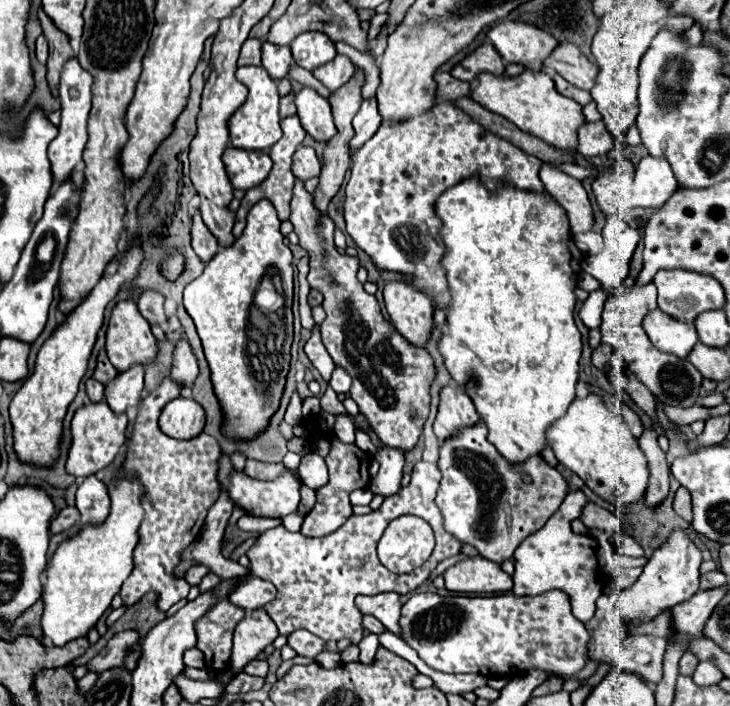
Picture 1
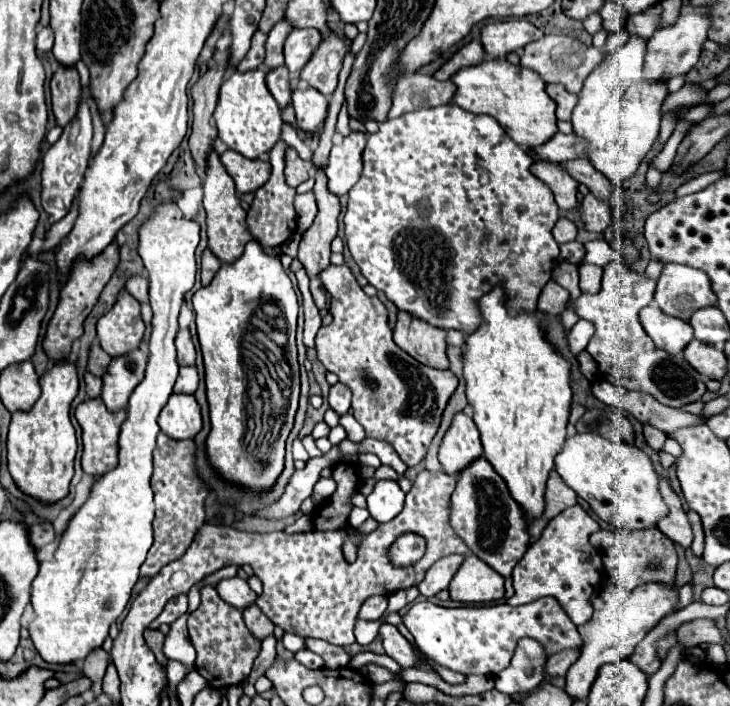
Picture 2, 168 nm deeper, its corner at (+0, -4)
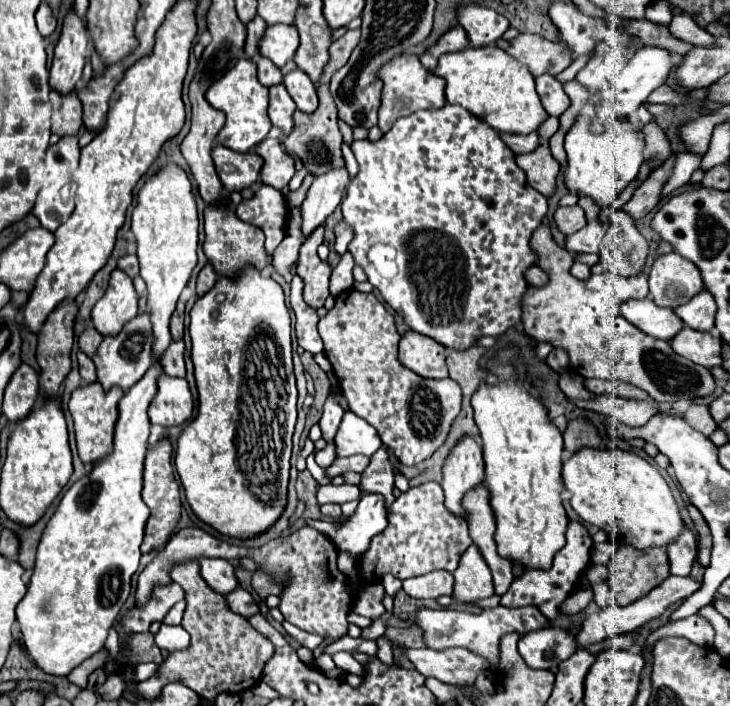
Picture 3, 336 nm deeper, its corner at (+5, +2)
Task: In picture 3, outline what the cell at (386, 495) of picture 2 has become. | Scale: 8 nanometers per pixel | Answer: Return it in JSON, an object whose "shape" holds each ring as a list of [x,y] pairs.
{"shape":[[[366,492],[360,498],[354,516],[348,518],[340,528],[332,526],[332,522],[328,520],[312,520],[312,518],[308,518],[306,524],[328,536],[338,546],[338,550],[346,550],[354,558],[360,558],[360,554],[368,548],[372,536],[376,536],[388,524],[386,500],[382,494]]]}

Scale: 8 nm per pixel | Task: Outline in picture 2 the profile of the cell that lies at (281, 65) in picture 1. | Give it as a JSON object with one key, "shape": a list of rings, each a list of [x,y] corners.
{"shape":[[[285,66],[267,72],[267,86],[277,100],[279,108],[287,108],[291,104],[291,86],[289,86],[289,72]]]}

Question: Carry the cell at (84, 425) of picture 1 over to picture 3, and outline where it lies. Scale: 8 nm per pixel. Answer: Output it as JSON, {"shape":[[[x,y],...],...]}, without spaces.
{"shape":[[[98,382],[80,386],[74,390],[68,410],[74,418],[74,428],[76,428],[76,442],[78,442],[78,454],[80,460],[84,464],[88,462],[98,462],[104,456],[108,456],[112,452],[112,436],[114,436],[114,424],[118,418],[118,402],[122,398],[122,390],[120,388],[112,388],[108,392],[104,392],[104,388]]]}

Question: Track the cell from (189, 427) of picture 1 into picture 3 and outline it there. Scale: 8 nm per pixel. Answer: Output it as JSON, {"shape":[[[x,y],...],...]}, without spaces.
{"shape":[[[162,374],[158,378],[158,392],[148,408],[152,424],[170,428],[184,424],[194,412],[194,400],[184,378],[172,378]]]}

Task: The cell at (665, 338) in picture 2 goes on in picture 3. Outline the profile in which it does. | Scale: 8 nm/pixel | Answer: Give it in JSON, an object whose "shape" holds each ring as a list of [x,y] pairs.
{"shape":[[[650,298],[628,300],[624,306],[620,306],[620,312],[624,318],[628,318],[628,322],[636,324],[642,332],[658,340],[670,342],[684,328],[684,322],[672,310],[656,306]]]}

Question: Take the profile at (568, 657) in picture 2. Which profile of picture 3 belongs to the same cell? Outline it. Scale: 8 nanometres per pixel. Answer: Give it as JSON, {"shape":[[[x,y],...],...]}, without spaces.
{"shape":[[[670,576],[666,582],[662,582],[660,586],[656,586],[656,588],[654,588],[650,594],[646,594],[644,598],[632,602],[630,606],[624,606],[624,608],[620,608],[620,606],[608,606],[608,608],[602,608],[602,610],[594,612],[594,614],[588,614],[588,616],[584,618],[584,622],[582,622],[580,632],[576,634],[576,644],[578,644],[578,648],[584,648],[584,646],[590,646],[590,644],[602,642],[602,640],[606,640],[606,638],[612,638],[612,636],[616,636],[616,634],[630,632],[630,630],[634,630],[634,628],[646,624],[648,620],[658,618],[670,604],[688,598],[688,596],[694,594],[698,588],[700,588],[700,584],[694,582],[694,580],[688,578],[688,576],[686,576],[686,578],[682,578],[682,576]]]}

